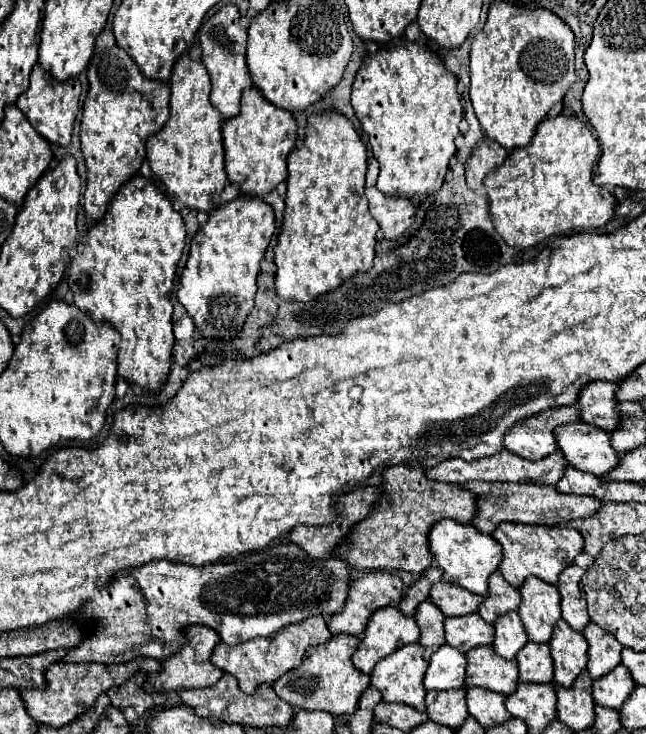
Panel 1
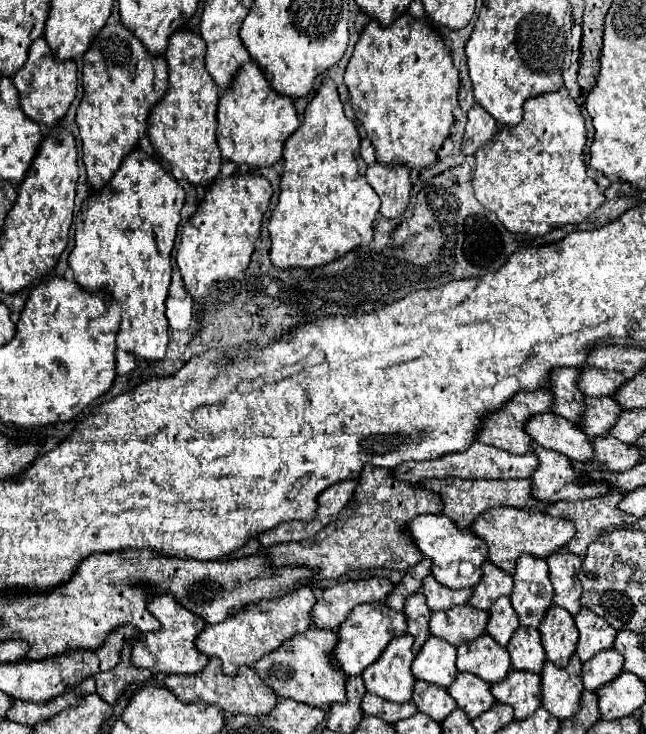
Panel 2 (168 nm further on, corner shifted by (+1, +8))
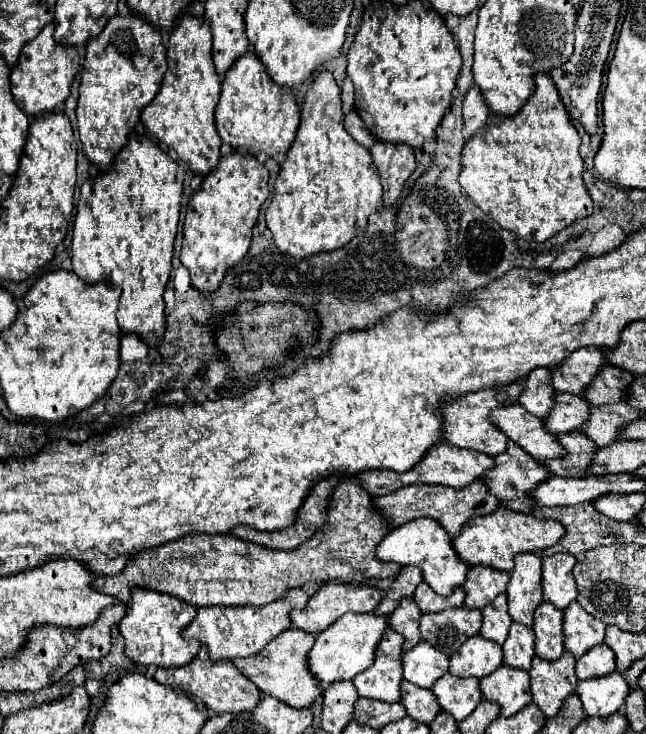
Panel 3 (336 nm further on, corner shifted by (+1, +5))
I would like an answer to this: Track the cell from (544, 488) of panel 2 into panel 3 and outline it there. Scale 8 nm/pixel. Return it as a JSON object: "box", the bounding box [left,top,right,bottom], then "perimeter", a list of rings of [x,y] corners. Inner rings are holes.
{"box":[481,442,549,512],"perimeter":[[[515,442],[507,444],[507,450],[503,454],[497,454],[493,458],[493,468],[487,470],[485,474],[481,474],[481,480],[485,482],[487,490],[497,496],[501,500],[503,506],[513,508],[517,512],[533,512],[533,500],[529,500],[529,490],[533,490],[533,486],[539,486],[543,482],[543,478],[549,476],[549,472],[545,470],[545,466],[537,464],[533,456],[525,454],[525,450],[519,450],[519,446]]]}

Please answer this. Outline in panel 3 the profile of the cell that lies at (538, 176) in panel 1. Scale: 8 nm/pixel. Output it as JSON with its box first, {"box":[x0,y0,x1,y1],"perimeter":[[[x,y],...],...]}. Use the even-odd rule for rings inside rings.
{"box":[457,72,593,242],"perimeter":[[[539,72],[535,74],[535,92],[525,102],[525,106],[513,116],[489,114],[487,124],[467,138],[461,148],[461,172],[457,182],[465,188],[471,200],[501,228],[515,232],[523,240],[545,242],[553,234],[561,232],[575,220],[591,214],[593,202],[583,184],[583,160],[579,156],[579,132],[575,130],[569,114],[565,114],[563,102],[553,86],[553,80]]]}

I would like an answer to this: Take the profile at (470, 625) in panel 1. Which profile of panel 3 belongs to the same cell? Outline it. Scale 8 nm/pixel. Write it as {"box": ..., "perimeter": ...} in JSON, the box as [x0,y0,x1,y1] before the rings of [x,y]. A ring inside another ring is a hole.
{"box":[419,608,481,656],"perimeter":[[[447,608],[435,614],[423,614],[419,620],[421,638],[451,656],[467,638],[479,634],[481,610]]]}

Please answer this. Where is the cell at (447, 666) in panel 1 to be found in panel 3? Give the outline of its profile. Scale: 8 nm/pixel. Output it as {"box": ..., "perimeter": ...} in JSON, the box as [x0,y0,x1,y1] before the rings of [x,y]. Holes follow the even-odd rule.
{"box":[403,642,449,688],"perimeter":[[[419,642],[409,652],[403,654],[403,678],[419,688],[429,688],[441,674],[447,672],[449,656],[441,650],[429,646],[427,642]]]}

